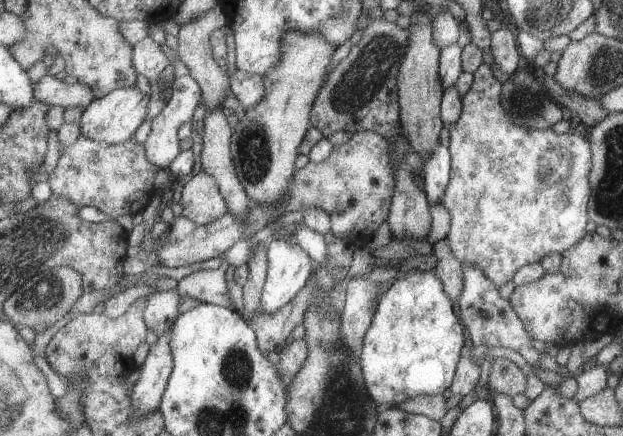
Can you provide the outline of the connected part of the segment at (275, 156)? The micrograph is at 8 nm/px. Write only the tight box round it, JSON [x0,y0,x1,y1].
[230,31,335,226]

